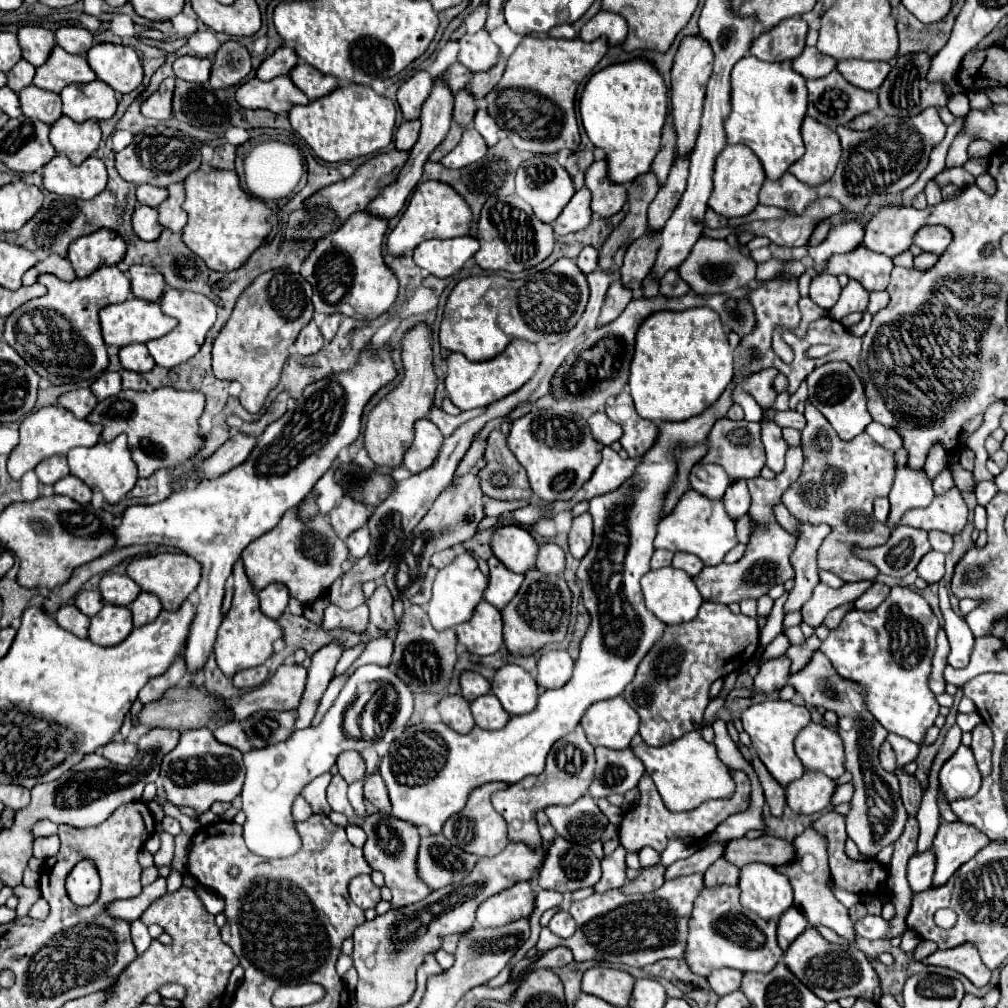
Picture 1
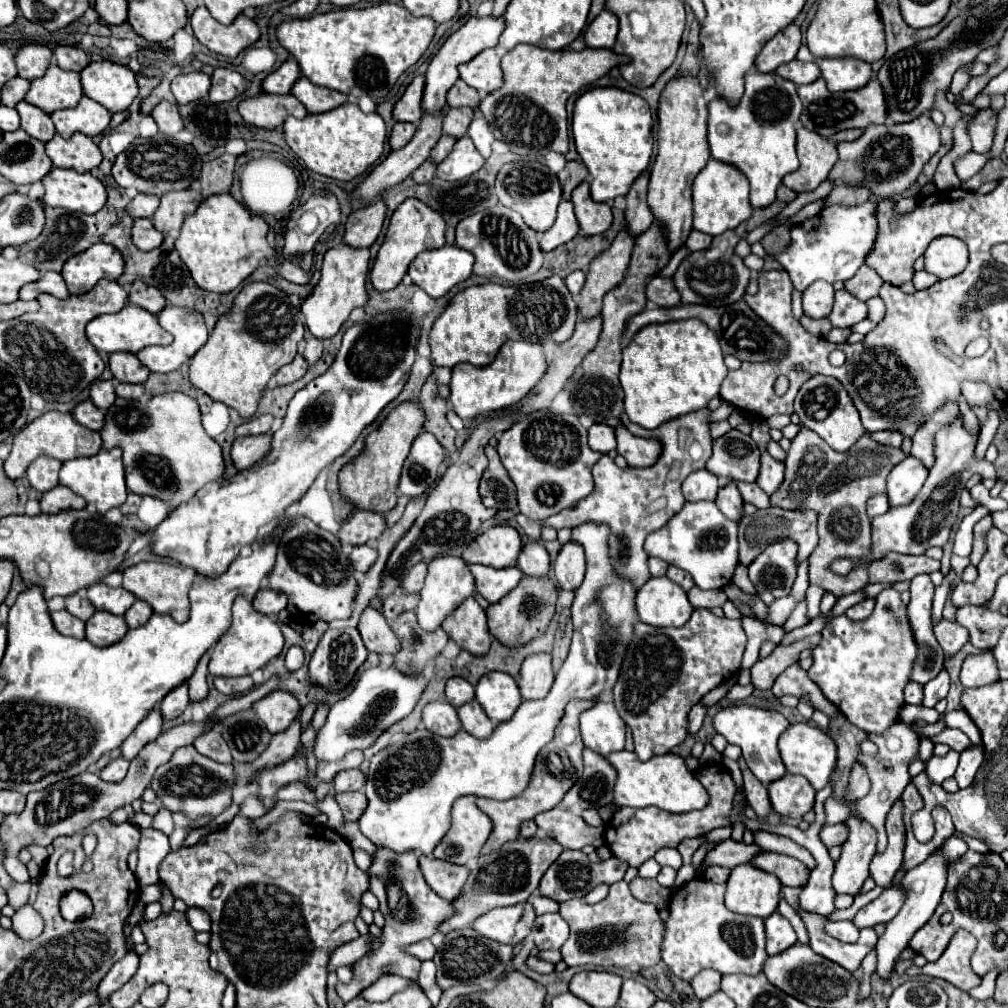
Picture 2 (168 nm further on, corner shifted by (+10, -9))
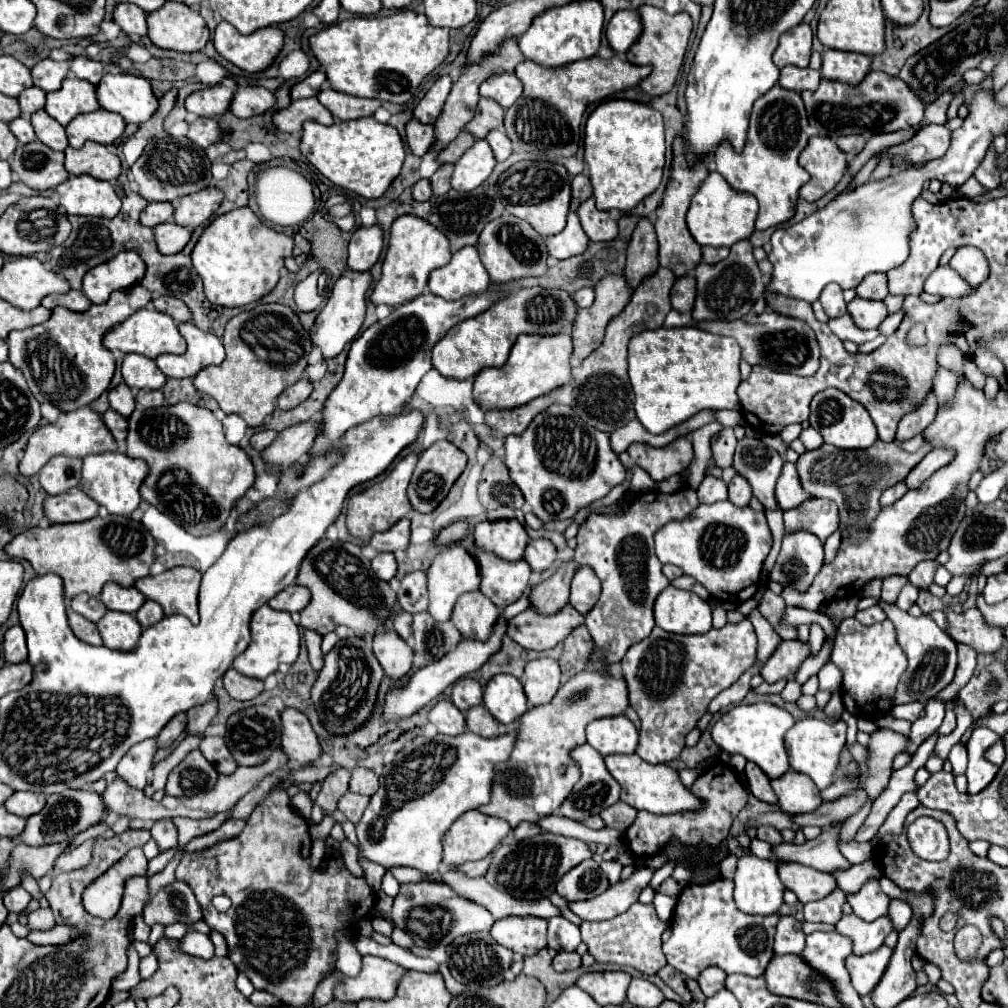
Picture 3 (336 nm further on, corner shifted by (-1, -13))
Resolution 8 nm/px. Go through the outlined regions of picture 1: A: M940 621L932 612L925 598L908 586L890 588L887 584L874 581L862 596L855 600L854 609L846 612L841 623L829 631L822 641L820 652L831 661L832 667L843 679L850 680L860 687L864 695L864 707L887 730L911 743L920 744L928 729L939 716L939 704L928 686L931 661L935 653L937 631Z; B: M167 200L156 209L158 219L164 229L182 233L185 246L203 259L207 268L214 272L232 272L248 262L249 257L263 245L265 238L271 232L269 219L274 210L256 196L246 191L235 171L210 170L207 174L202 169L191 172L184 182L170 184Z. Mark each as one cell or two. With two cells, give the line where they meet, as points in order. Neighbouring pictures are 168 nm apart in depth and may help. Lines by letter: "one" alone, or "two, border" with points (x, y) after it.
A: two, border (890, 588), (888, 594), (873, 609), (854, 609)
B: two, border (182, 182), (185, 193), (182, 207), (187, 214), (187, 220), (182, 228), (182, 232)

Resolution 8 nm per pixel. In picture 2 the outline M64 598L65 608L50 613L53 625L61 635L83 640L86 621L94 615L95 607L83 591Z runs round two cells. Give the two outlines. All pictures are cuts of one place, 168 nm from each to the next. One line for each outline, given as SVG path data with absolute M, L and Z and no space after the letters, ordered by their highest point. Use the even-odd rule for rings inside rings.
M80 591L65 598L65 608L71 615L78 617L81 621L88 621L95 613L95 607L87 599L85 592Z
M66 608L61 611L51 612L53 625L61 635L73 637L74 639L85 638L86 622L71 615Z

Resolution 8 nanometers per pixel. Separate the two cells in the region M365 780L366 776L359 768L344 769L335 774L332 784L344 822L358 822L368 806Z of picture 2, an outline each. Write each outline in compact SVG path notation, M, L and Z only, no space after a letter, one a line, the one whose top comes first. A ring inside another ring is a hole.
M359 768L344 769L332 780L334 794L364 790L366 776Z
M364 790L335 794L338 807L341 809L344 822L358 822L368 806Z

